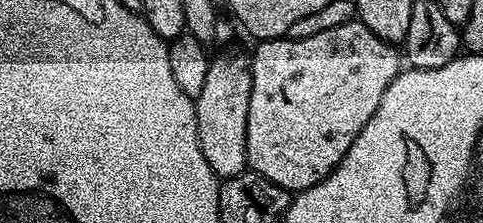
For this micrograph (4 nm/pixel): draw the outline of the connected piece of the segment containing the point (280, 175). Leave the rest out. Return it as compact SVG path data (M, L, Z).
M357 18L348 20L343 26L334 26L331 30L323 30L323 34L315 34L311 38L262 40L256 46L258 48L251 52L253 81L250 90L250 109L247 110L246 158L248 167L263 178L275 182L275 186L286 188L291 194L305 192L311 186L326 180L341 165L341 160L347 154L347 150L351 150L351 142L355 142L355 138L359 138L359 130L363 130L363 126L367 126L367 122L371 122L371 114L375 114L375 110L379 110L379 102L383 102L383 94L387 90L387 86L391 86L391 82L397 77L398 72L402 71L402 53L394 45L371 34L371 30L367 30L367 26Z

